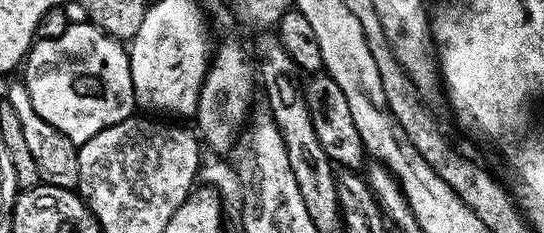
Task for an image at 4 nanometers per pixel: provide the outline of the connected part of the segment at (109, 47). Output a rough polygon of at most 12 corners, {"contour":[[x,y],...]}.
{"contour":[[70,23],[27,98],[78,146],[135,112],[126,45]]}

